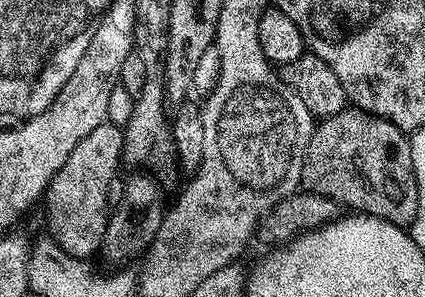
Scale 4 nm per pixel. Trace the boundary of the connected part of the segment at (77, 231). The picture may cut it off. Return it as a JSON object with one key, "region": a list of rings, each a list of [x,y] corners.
{"region":[[[105,122],[74,146],[74,154],[66,158],[66,166],[62,166],[62,170],[58,170],[55,178],[48,183],[47,235],[55,244],[62,246],[68,256],[92,258],[95,252],[97,255],[101,251],[110,215],[108,191],[122,165],[123,154],[123,127]]]}

